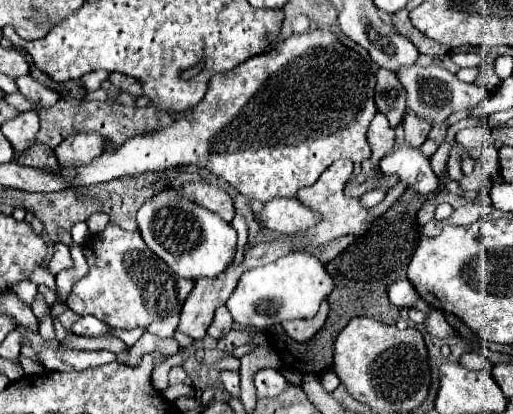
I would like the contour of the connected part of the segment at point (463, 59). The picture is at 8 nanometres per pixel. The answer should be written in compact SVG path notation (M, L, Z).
M451 53L451 59L459 67L477 67L481 63L481 57L477 53Z

